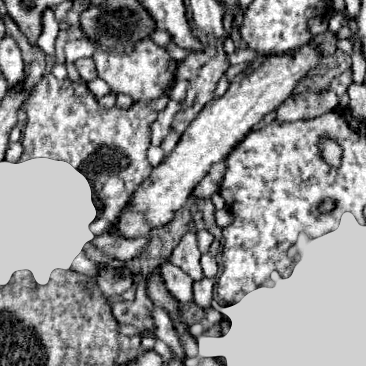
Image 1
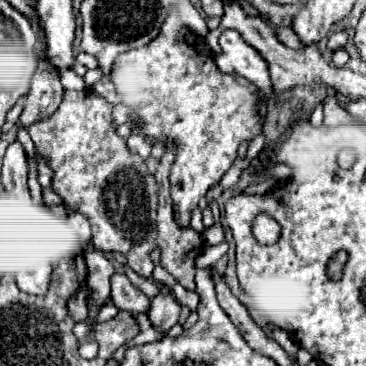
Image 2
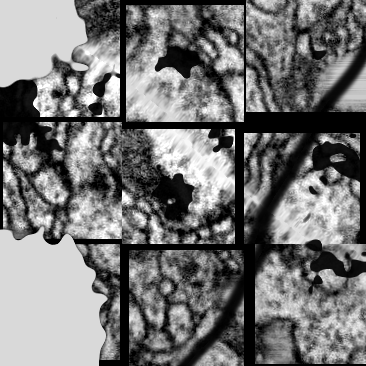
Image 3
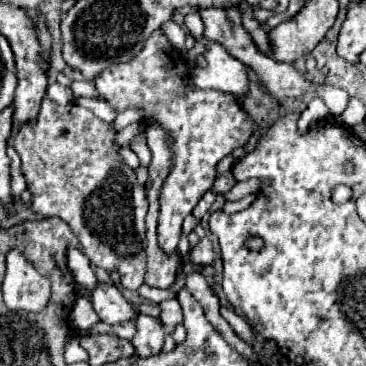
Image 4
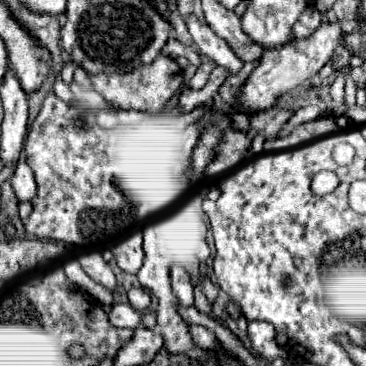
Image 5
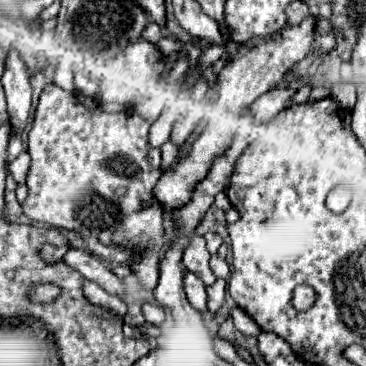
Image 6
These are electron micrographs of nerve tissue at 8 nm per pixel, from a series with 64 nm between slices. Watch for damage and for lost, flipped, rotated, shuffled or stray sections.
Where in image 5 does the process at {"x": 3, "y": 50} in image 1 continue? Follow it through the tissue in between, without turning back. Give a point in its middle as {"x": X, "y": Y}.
{"x": 14, "y": 101}

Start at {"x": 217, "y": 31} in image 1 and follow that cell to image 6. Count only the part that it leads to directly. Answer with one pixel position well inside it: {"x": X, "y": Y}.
{"x": 202, "y": 27}

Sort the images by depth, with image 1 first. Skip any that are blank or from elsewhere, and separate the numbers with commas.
1, 6, 5, 4, 2, 3

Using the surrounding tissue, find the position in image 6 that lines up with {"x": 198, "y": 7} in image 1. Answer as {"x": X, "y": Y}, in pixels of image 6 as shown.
{"x": 182, "y": 0}

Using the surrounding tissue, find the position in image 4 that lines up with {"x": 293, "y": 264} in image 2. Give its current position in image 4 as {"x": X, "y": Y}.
{"x": 279, "y": 276}

